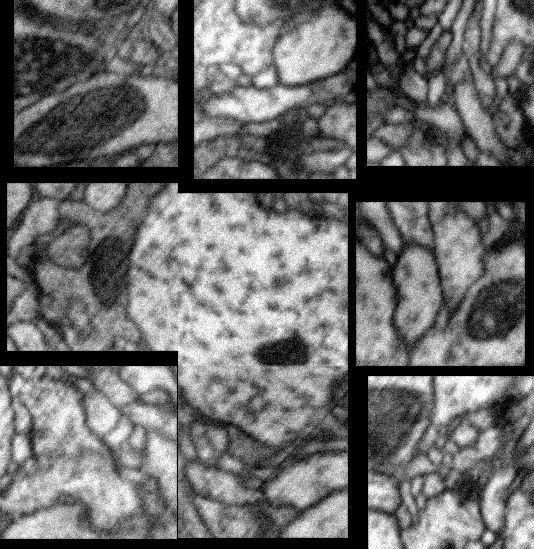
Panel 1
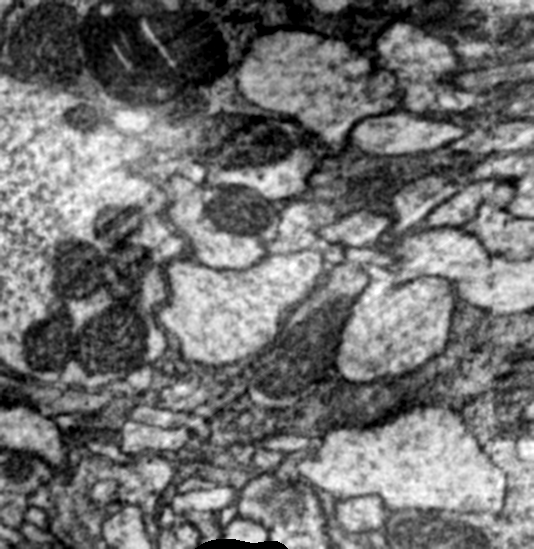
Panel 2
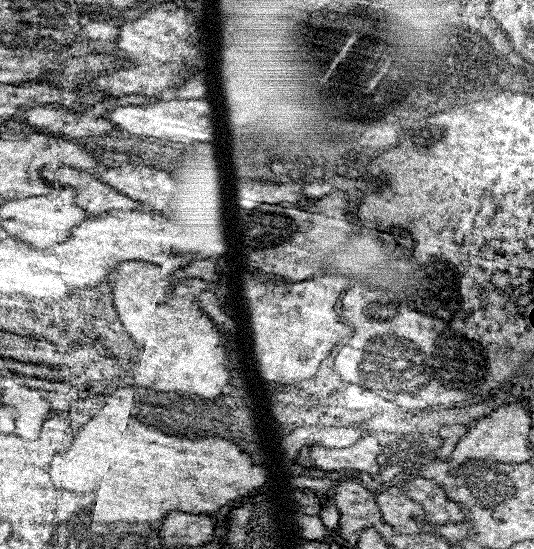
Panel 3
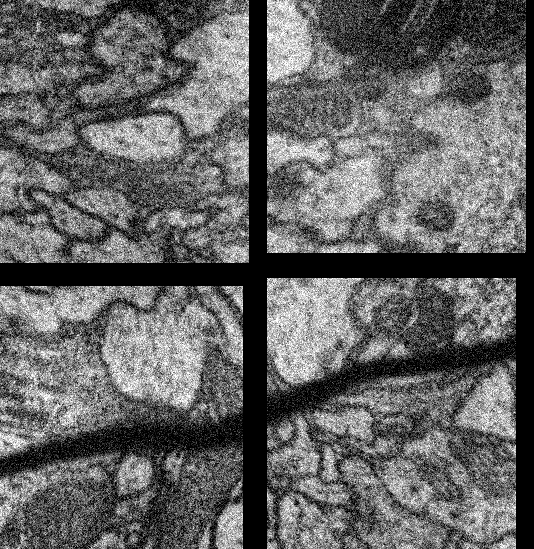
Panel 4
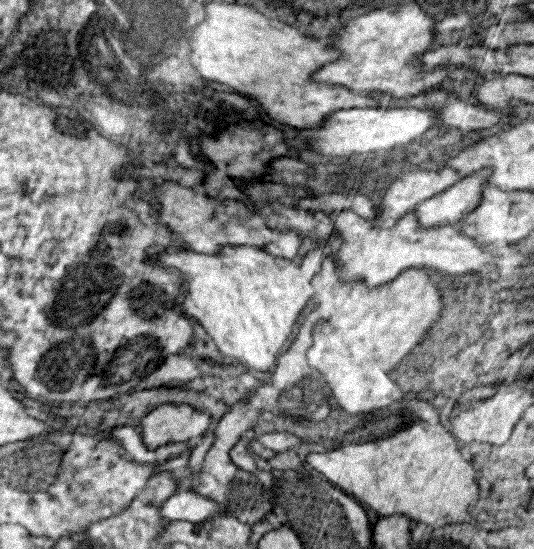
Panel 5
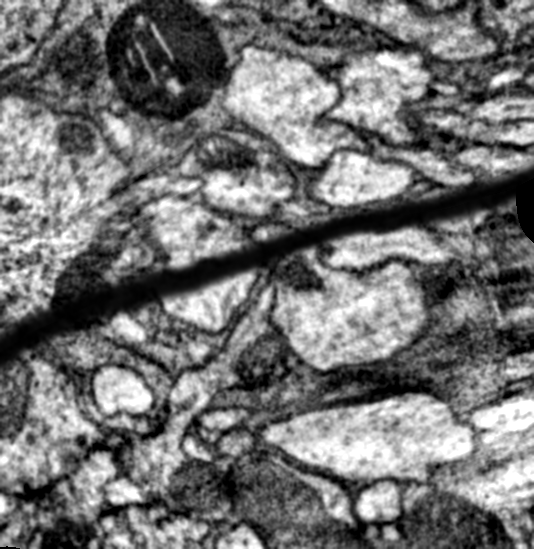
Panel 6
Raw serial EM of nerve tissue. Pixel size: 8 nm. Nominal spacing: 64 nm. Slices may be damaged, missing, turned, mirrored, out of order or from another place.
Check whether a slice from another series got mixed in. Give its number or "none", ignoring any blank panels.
1

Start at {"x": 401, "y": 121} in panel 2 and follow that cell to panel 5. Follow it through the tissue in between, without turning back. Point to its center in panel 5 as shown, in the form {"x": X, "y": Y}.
{"x": 353, "y": 131}

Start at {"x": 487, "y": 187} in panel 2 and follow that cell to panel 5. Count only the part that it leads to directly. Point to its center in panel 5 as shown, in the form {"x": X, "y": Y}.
{"x": 456, "y": 205}

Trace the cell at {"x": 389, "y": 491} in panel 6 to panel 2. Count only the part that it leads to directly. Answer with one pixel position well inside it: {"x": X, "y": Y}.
{"x": 360, "y": 515}

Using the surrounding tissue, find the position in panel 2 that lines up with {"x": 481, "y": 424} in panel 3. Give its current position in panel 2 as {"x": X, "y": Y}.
{"x": 29, "y": 406}

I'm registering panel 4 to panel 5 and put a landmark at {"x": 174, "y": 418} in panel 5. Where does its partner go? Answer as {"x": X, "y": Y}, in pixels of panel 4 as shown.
{"x": 349, "y": 415}

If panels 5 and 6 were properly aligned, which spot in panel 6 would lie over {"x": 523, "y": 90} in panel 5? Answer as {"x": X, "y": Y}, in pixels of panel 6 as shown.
{"x": 514, "y": 155}

